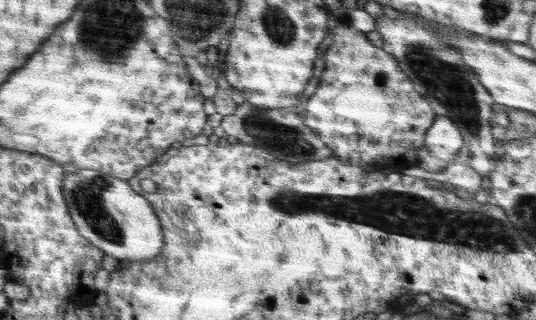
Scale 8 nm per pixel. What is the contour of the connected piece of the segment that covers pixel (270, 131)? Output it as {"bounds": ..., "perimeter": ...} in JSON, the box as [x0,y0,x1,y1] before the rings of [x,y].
{"bounds":[220,102,333,164],"perimeter":[[[243,102],[237,106],[233,115],[223,116],[220,125],[227,135],[236,137],[239,142],[255,145],[258,148],[263,143],[261,145],[263,149],[267,149],[277,159],[290,164],[312,162],[333,156],[333,151],[322,142],[321,137],[317,137],[317,133],[309,129],[303,123],[301,116],[290,108],[279,111],[279,109],[262,108]]]}

